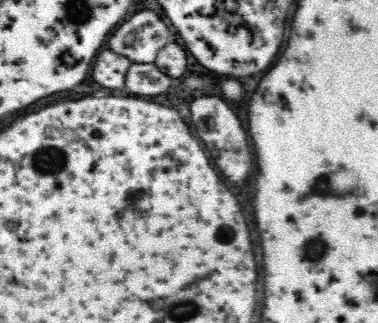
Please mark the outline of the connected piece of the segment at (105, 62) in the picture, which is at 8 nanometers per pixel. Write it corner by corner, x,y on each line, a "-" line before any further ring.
110,49
102,50
102,52
96,56
92,74
94,74
94,80
96,80
100,86
112,88
112,90
116,90
116,93
123,93
126,72
128,72
130,65
130,61
128,61
126,57
118,55
110,51

